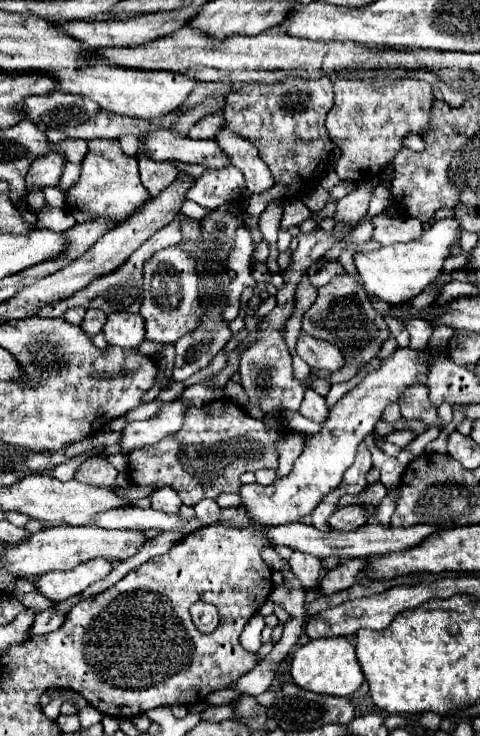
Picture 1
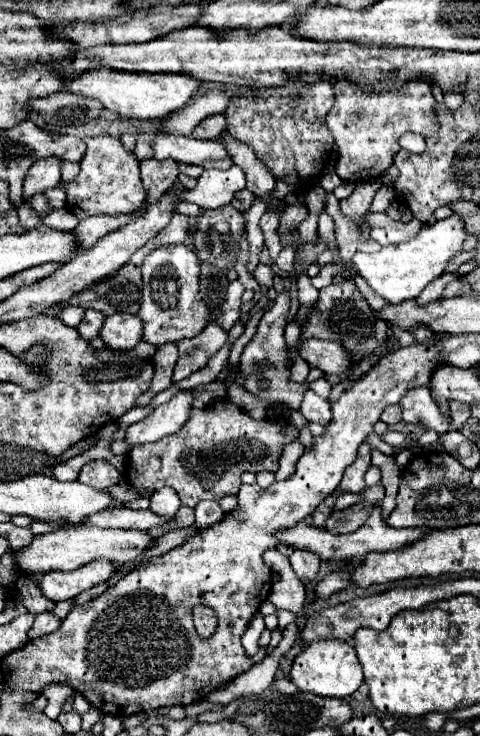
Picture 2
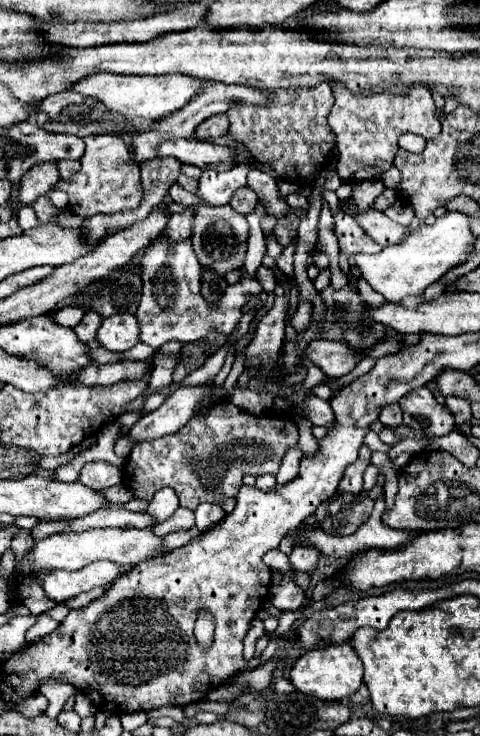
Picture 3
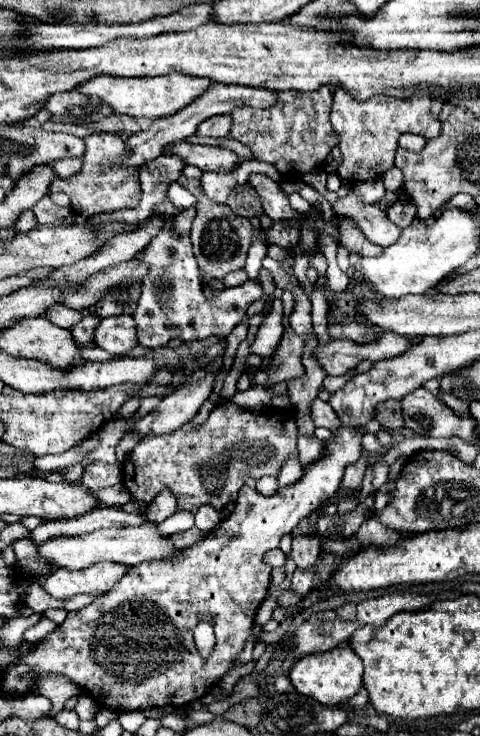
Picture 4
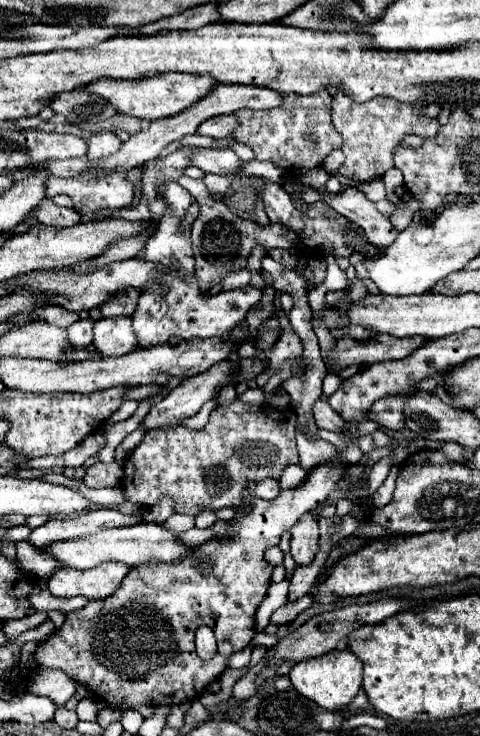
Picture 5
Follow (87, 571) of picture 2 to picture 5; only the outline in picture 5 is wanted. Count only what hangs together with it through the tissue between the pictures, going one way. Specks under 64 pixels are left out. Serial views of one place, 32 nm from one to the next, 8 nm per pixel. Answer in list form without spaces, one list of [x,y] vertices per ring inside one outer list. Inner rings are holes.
[[[104,562],[90,570],[74,570],[74,568],[58,568],[46,582],[50,594],[58,598],[72,596],[88,596],[92,600],[110,596],[122,578],[130,572],[128,564]]]

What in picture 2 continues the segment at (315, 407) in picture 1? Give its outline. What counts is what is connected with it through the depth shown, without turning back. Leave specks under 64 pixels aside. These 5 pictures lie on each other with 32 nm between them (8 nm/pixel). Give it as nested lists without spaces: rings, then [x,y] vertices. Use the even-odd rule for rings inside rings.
[[[308,390],[304,394],[300,414],[306,420],[312,420],[312,422],[318,422],[318,424],[324,426],[324,424],[330,422],[330,404],[324,398],[320,398],[318,394],[314,394],[312,390]]]

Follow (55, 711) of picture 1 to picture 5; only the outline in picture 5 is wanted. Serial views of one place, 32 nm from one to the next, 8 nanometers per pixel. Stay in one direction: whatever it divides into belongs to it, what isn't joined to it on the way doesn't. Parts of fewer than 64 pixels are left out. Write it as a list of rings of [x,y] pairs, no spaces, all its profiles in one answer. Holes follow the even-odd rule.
[[[38,670],[38,672],[34,672],[34,676],[30,680],[34,680],[32,692],[36,696],[50,698],[56,704],[56,708],[64,706],[68,702],[68,698],[72,698],[72,694],[76,694],[76,682],[58,670]]]

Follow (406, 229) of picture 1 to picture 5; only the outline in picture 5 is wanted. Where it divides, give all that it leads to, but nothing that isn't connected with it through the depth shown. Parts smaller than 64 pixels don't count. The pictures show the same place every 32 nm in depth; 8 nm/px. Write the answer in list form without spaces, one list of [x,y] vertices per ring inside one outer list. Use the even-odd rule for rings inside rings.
[[[346,188],[342,194],[336,194],[334,198],[326,198],[326,202],[344,218],[356,222],[362,230],[364,236],[380,248],[390,246],[396,236],[400,234],[390,220],[378,212],[374,202],[368,202],[364,198],[362,192],[358,192],[356,188]]]

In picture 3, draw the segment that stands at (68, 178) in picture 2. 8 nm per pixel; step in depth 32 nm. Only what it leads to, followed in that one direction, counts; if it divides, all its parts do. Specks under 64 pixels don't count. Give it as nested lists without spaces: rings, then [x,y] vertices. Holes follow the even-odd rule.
[[[60,160],[58,170],[60,170],[62,180],[70,180],[80,170],[80,162],[78,160]]]

